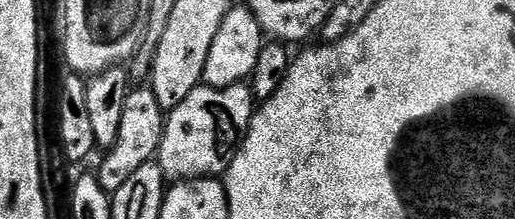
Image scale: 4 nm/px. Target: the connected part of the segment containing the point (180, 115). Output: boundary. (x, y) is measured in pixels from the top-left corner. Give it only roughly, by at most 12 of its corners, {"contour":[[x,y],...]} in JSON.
{"contour":[[201,84],[169,110],[156,163],[171,182],[221,178],[256,98]]}

